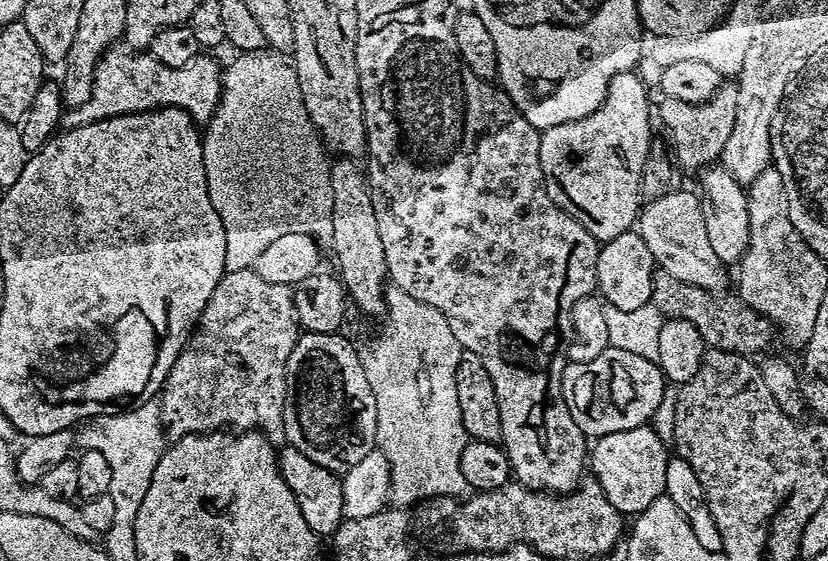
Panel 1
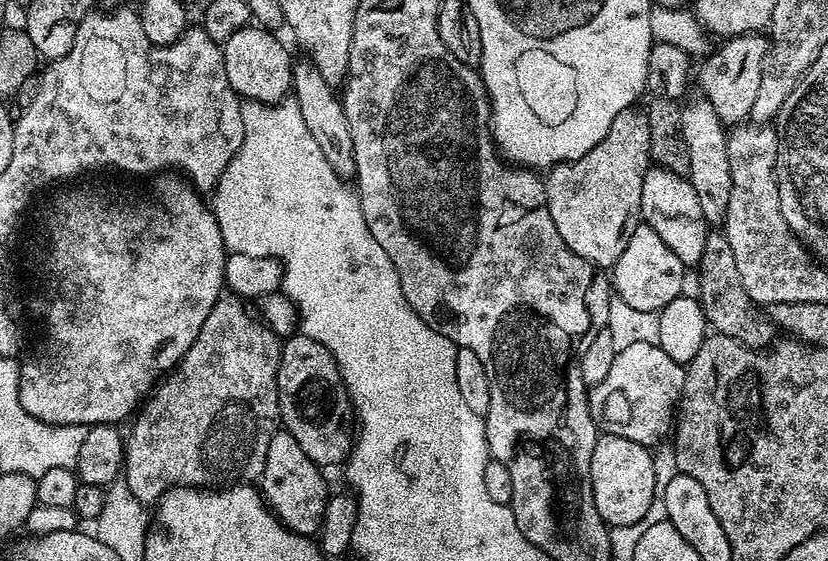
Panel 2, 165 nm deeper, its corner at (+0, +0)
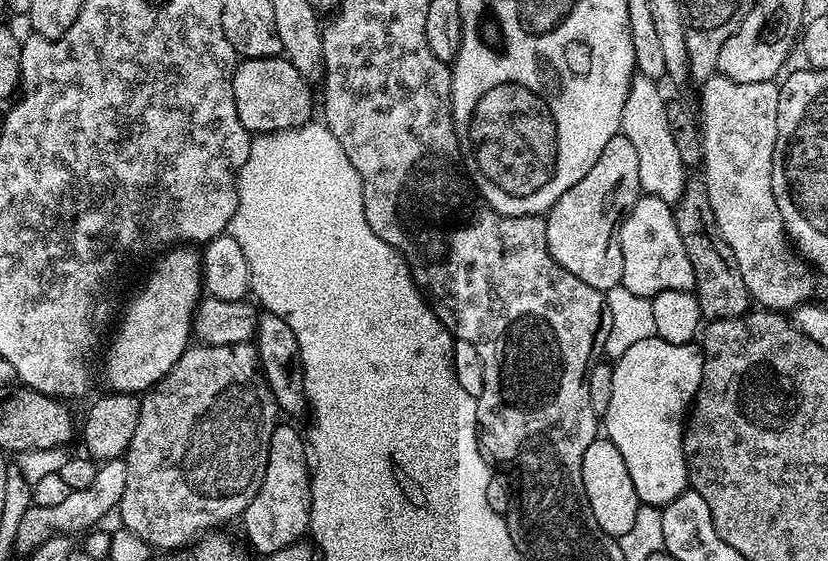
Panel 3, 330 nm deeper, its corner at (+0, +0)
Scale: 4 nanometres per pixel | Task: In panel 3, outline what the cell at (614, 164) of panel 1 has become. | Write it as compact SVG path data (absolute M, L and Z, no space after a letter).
M618 134L606 142L606 150L598 154L598 162L590 166L586 178L582 182L574 182L558 202L546 213L546 242L552 257L561 264L574 278L582 278L586 286L594 286L599 292L605 293L608 289L620 284L622 278L622 242L620 231L622 222L626 222L628 215L640 200L640 179L638 178L638 150L634 150L630 138Z

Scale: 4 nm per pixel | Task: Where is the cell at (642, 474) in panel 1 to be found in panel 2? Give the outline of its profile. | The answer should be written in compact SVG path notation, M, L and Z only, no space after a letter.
M600 434L596 437L594 454L590 458L590 482L594 494L594 506L605 524L612 528L630 526L634 522L645 519L652 508L652 499L657 499L658 484L656 488L656 464L647 447L638 442L630 442L630 438Z

